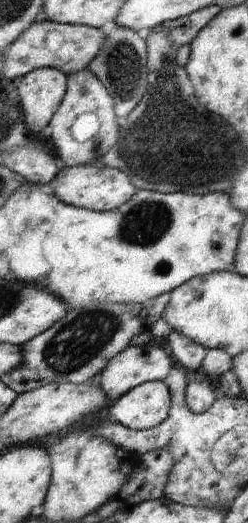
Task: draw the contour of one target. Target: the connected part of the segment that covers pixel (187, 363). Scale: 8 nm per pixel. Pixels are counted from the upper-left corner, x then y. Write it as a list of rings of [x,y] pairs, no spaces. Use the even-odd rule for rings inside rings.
[[[172,330],[167,335],[167,343],[171,349],[170,356],[174,359],[177,367],[197,371],[199,367],[204,365],[207,348],[195,343],[186,335]]]

